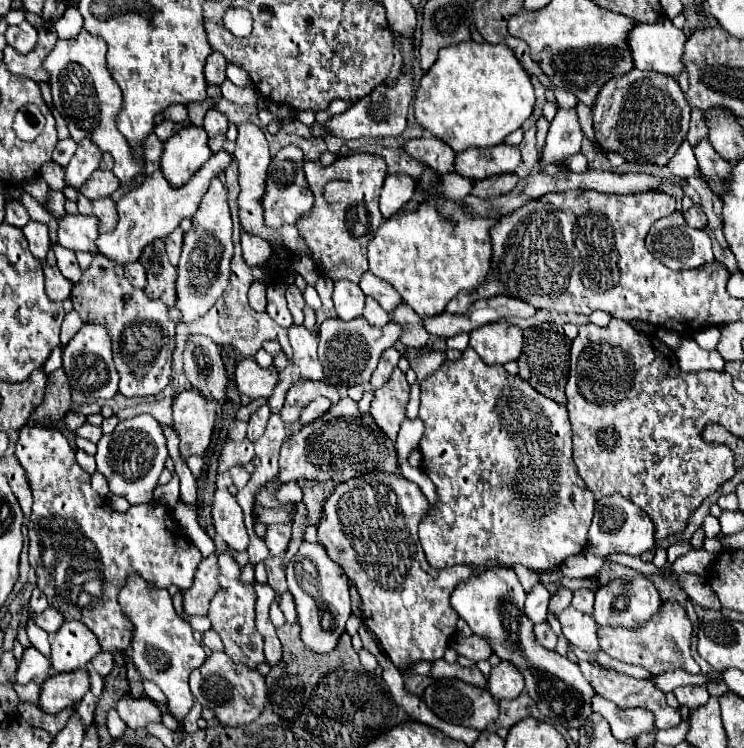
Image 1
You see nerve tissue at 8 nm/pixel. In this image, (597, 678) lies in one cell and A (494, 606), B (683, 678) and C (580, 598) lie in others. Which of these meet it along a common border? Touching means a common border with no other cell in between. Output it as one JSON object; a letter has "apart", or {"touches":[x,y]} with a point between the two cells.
{"A":{"touches":[585,678]},"B":{"touches":[656,686]},"C":"apart"}

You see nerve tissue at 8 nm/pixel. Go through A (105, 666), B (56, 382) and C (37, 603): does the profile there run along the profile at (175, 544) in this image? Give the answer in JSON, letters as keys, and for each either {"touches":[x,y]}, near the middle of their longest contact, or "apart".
{"A":{"touches":[107,652]},"B":{"touches":[42,424]},"C":{"touches":[43,593]}}

